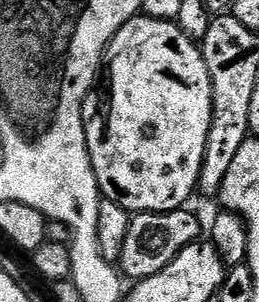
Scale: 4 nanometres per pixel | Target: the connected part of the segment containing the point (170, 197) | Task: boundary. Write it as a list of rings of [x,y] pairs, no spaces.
[[[145,16],[133,18],[118,29],[106,47],[101,82],[97,89],[87,94],[82,106],[86,147],[98,181],[99,195],[118,202],[131,215],[183,209],[198,189],[212,120],[212,88],[199,43],[193,42],[178,27],[177,21],[165,22]]]

